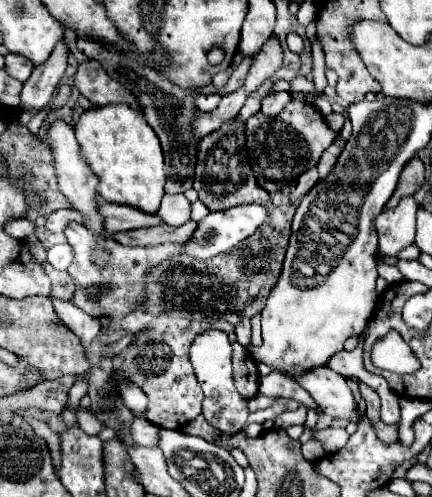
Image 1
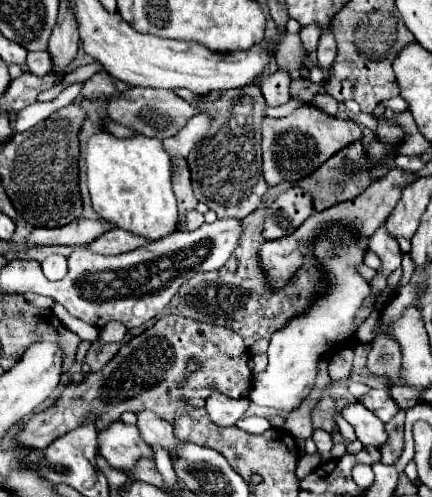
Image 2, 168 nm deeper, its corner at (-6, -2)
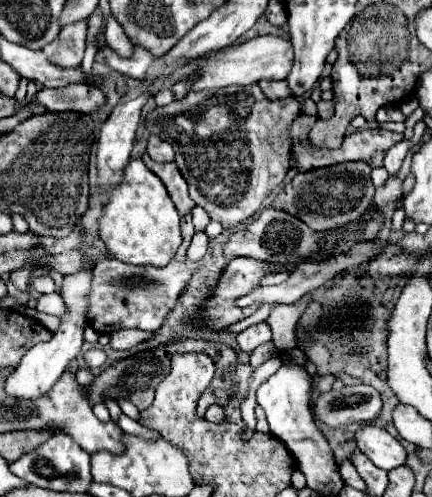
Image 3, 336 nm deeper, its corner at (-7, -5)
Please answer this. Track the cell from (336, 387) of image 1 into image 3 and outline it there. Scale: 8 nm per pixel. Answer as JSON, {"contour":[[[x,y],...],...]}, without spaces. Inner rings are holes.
{"contour":[[[363,425],[361,431],[357,431],[355,441],[359,451],[365,453],[379,469],[391,471],[407,463],[405,447],[385,429],[379,429],[375,425]]]}

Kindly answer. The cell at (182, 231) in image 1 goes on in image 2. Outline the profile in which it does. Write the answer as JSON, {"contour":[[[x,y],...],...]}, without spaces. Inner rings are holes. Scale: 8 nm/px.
{"contour":[[[114,228],[106,234],[102,234],[102,238],[94,240],[90,244],[90,250],[98,252],[98,254],[122,254],[122,252],[130,252],[138,246],[144,246],[148,244],[150,240],[140,236],[140,234],[132,234],[128,230],[122,230],[122,228]]]}

